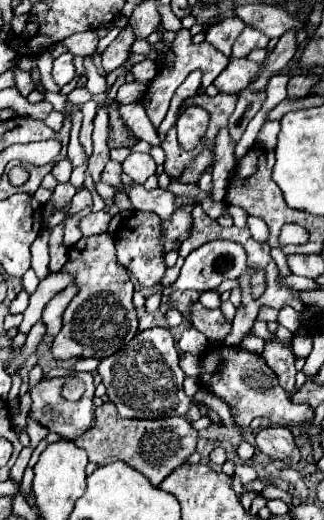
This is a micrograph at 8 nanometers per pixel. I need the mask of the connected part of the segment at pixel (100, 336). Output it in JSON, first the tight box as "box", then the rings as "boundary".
{"box":[51,234,137,360],"boundary":[[[109,234],[89,236],[85,248],[73,256],[73,262],[67,262],[63,270],[73,276],[79,292],[63,314],[63,328],[53,340],[51,352],[57,360],[107,358],[137,334],[137,314],[131,304],[133,282],[115,258],[115,244]]]}

